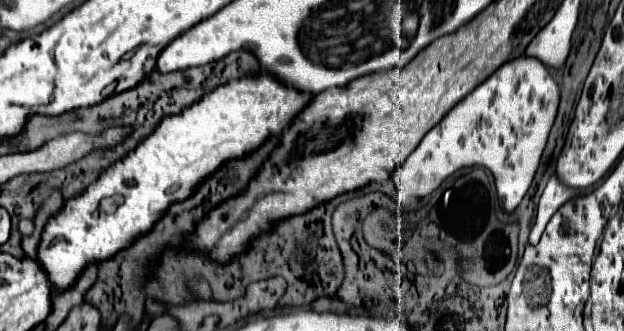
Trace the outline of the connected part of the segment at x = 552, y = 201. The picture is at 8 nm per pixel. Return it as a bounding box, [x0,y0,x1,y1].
[529,177,579,245]

